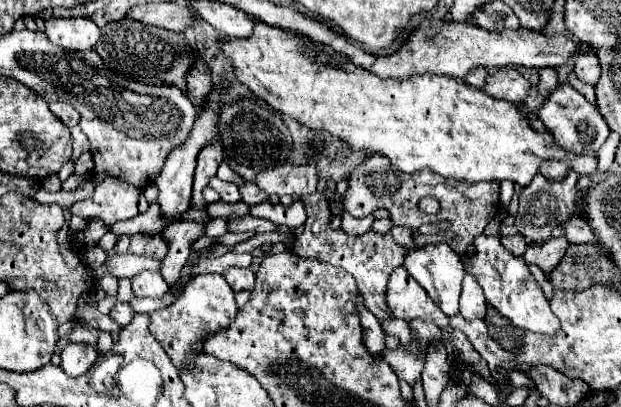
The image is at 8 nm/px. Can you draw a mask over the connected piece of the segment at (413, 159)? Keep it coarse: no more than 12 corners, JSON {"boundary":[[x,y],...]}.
{"boundary":[[298,31],[220,37],[274,111],[400,171],[526,187],[576,155],[448,75],[380,79]]}

